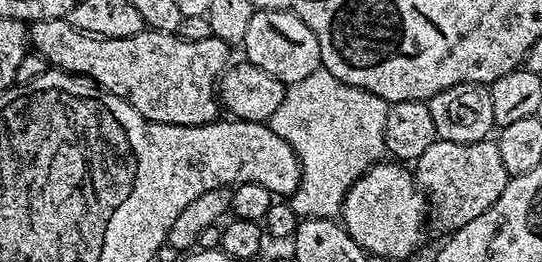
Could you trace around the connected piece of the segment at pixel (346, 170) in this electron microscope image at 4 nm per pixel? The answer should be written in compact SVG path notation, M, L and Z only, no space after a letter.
M322 67L316 69L314 75L306 75L306 79L287 86L285 98L279 104L278 111L274 111L270 124L274 135L286 139L300 160L300 186L290 198L297 218L336 219L341 216L344 200L354 183L385 156L384 132L388 107L389 102L378 95L362 87L342 83L342 79L336 79Z

